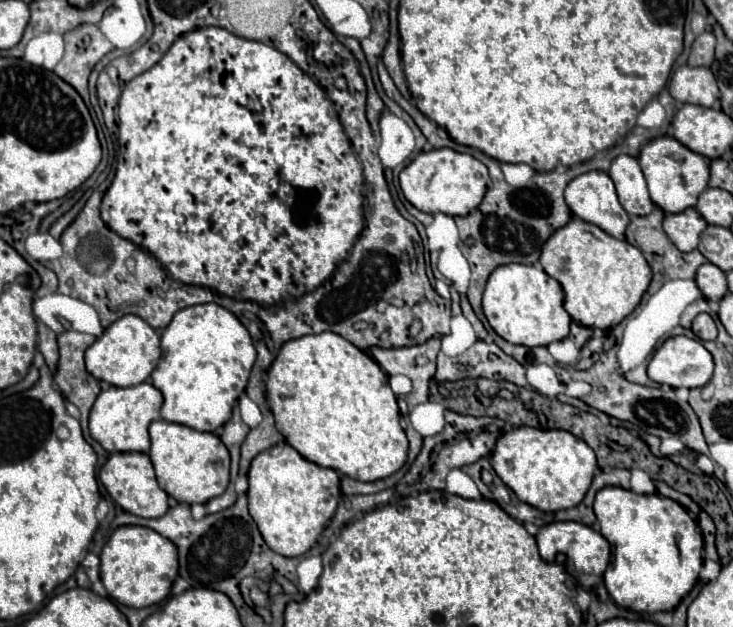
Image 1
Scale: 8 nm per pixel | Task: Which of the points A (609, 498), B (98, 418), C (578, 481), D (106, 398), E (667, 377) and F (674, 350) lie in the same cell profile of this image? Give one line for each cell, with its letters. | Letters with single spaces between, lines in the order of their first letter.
A
B D
C
E F

